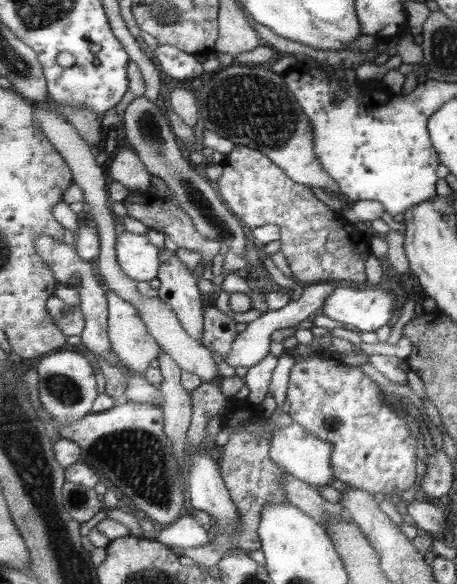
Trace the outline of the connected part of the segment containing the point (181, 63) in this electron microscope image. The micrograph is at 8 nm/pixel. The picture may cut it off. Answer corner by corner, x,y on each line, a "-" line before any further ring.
157,44
157,48
151,52
151,58
161,68
163,76
167,80
191,80
197,78
203,72
203,56
189,54
185,50
179,50
177,46
165,46

